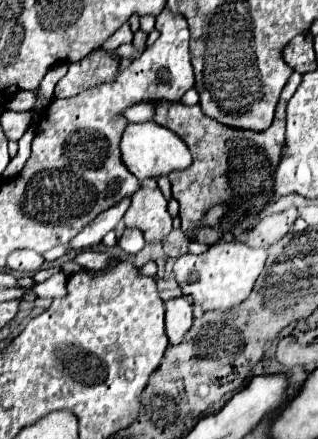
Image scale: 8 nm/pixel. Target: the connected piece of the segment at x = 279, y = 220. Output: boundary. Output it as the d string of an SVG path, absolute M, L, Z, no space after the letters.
M291 207L291 209L283 211L283 213L265 217L251 233L247 233L245 237L239 237L239 239L245 241L251 247L267 249L267 247L275 245L277 241L281 241L289 233L289 229L295 223L295 219L297 219L297 209Z

